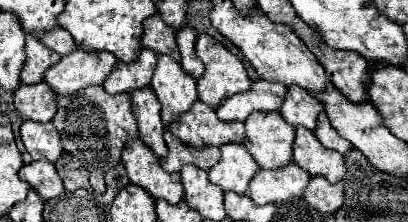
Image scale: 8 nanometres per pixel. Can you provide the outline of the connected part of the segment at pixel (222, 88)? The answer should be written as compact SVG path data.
M198 35L196 55L204 63L204 73L196 81L198 99L212 109L218 109L226 97L250 89L252 81L242 61L214 37Z

